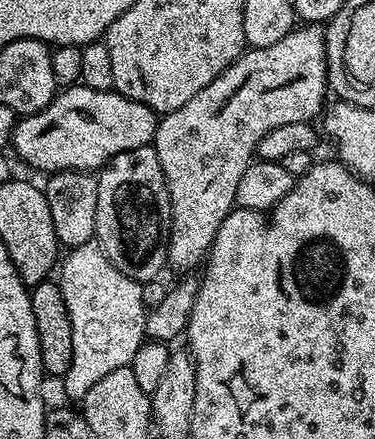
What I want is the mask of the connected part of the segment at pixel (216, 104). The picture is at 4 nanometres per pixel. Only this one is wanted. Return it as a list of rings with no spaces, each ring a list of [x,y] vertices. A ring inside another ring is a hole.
[[[320,24],[297,26],[287,34],[287,38],[279,38],[279,42],[274,42],[271,46],[249,48],[242,52],[241,57],[235,63],[227,66],[227,70],[223,70],[214,80],[207,82],[207,86],[203,86],[203,90],[199,90],[199,94],[195,94],[195,98],[191,98],[191,102],[183,102],[183,106],[179,106],[179,110],[171,110],[158,119],[157,133],[153,135],[151,146],[159,154],[159,166],[163,166],[163,174],[165,175],[167,190],[171,198],[171,230],[169,231],[169,254],[167,257],[167,264],[170,269],[178,268],[181,274],[189,274],[194,271],[193,267],[197,263],[198,267],[208,257],[209,247],[213,245],[215,234],[219,230],[219,226],[223,226],[223,218],[227,218],[227,214],[233,211],[237,203],[239,178],[243,178],[243,170],[247,170],[247,166],[253,163],[259,142],[263,142],[263,134],[271,134],[271,130],[277,129],[278,126],[291,126],[291,122],[313,122],[316,121],[316,116],[318,119],[322,115],[327,104],[325,92],[327,96],[330,91],[330,63],[331,58],[325,52],[324,27]]]

